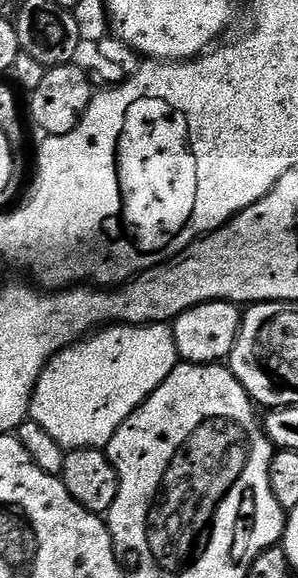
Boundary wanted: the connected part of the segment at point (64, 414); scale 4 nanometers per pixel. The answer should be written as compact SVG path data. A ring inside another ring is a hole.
M170 324L157 325L112 325L103 327L94 335L62 349L47 362L35 384L31 396L30 420L41 423L64 451L73 449L106 450L113 435L137 411L144 401L169 379L181 358L175 342L175 330Z

